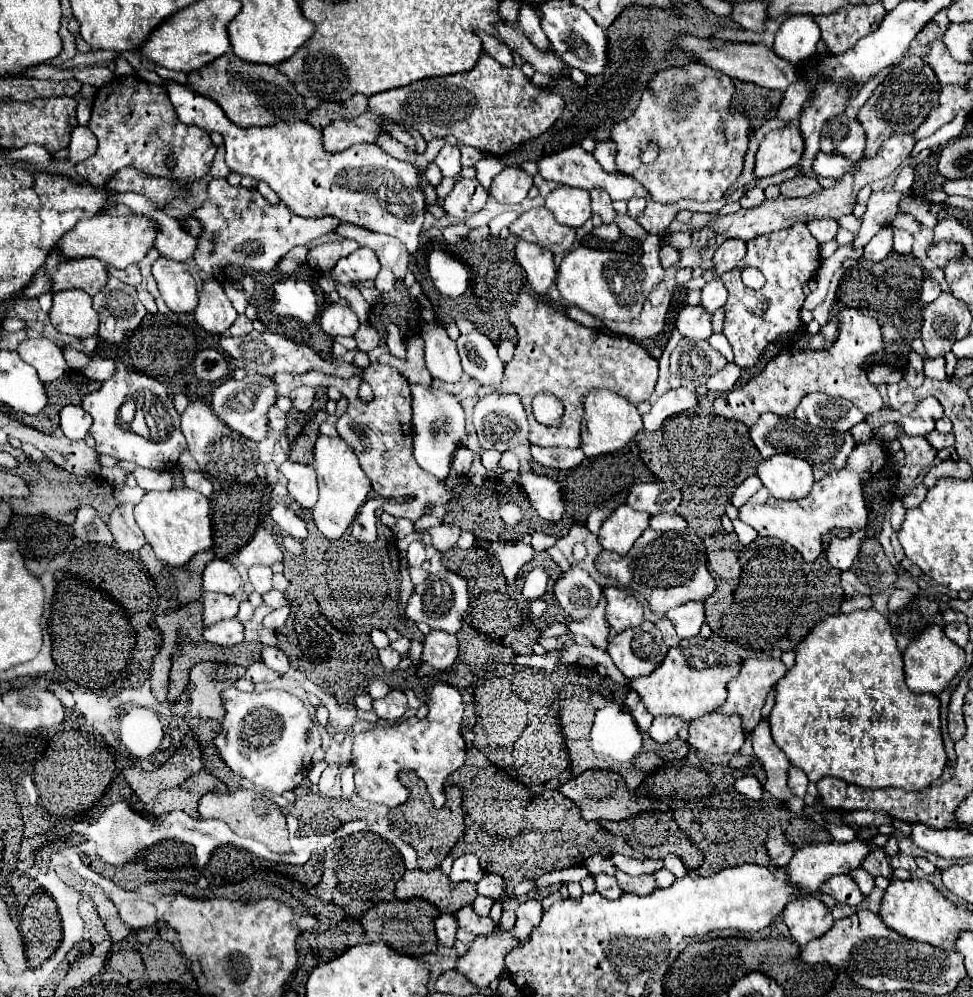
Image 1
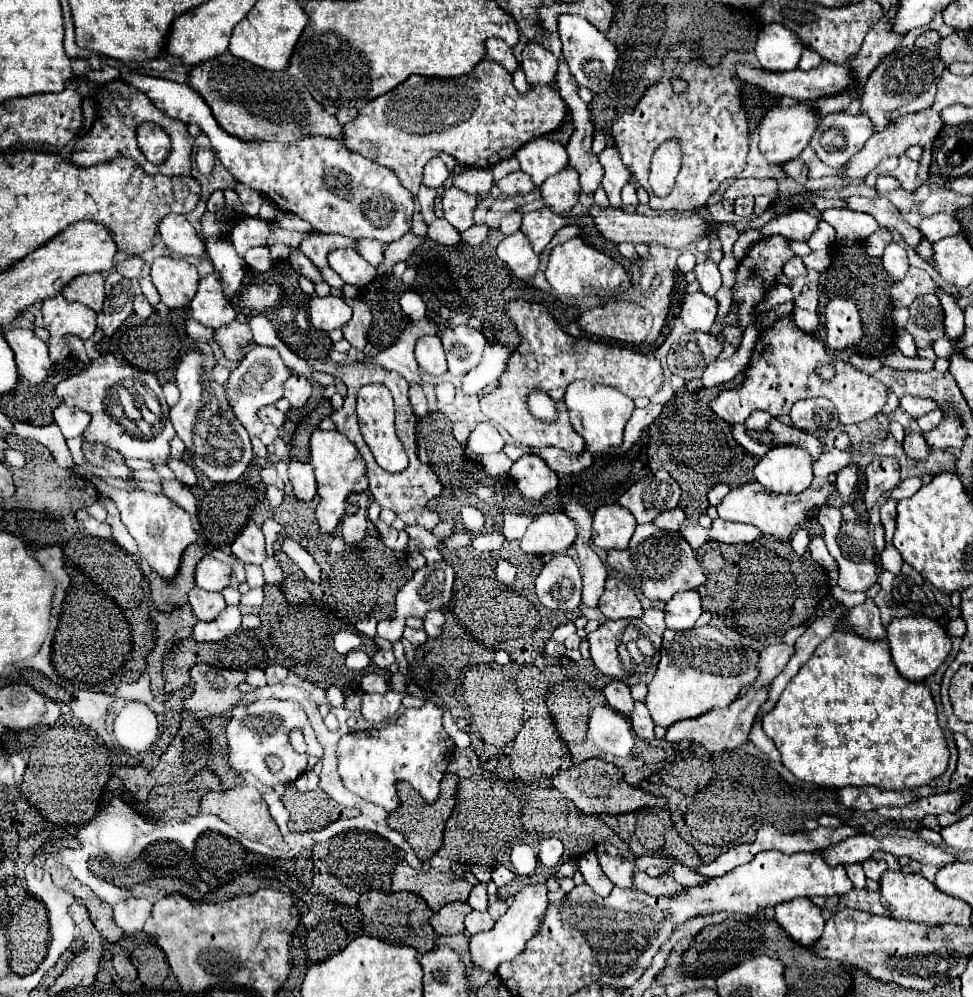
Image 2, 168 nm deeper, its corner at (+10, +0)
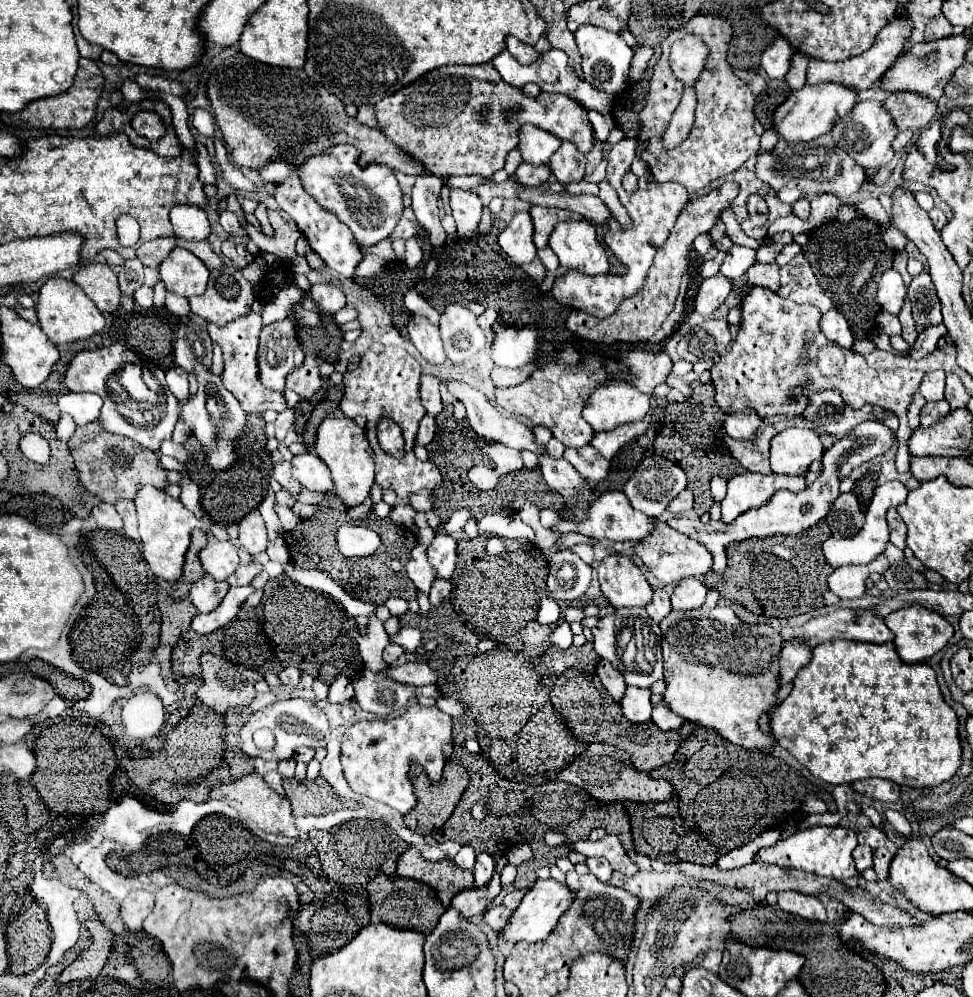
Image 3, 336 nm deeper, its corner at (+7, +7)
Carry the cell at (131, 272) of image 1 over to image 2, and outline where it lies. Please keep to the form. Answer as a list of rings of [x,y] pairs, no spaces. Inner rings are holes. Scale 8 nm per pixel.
[[[138,256],[122,260],[120,264],[116,264],[116,272],[122,274],[124,278],[138,278],[140,276],[140,268],[142,268],[142,260]]]

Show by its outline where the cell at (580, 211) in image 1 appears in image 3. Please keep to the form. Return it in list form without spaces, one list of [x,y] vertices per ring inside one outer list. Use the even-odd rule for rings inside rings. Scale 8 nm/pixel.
[[[563,141],[561,147],[551,155],[551,171],[555,179],[563,185],[569,185],[571,181],[581,181],[585,177],[585,155],[573,147],[571,141]]]

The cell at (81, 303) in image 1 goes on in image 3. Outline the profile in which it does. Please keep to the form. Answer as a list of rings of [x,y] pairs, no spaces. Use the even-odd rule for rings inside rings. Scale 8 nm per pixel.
[[[51,277],[41,287],[35,311],[37,311],[37,317],[39,317],[41,329],[57,345],[73,343],[73,341],[79,341],[79,339],[87,339],[91,335],[103,331],[103,327],[105,327],[105,317],[93,305],[93,301],[85,295],[85,291],[77,283],[65,281],[65,279],[59,279],[59,277]]]

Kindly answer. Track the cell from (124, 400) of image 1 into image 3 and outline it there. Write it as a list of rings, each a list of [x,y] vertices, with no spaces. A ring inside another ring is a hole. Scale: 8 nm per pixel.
[[[121,343],[77,353],[65,371],[65,387],[71,391],[91,391],[101,395],[103,409],[99,423],[109,433],[129,437],[151,451],[157,451],[161,441],[171,439],[179,417],[179,401],[169,391],[165,373]]]

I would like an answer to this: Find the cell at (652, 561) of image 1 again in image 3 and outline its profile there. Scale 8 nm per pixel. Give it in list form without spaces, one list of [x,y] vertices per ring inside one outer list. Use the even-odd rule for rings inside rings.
[[[657,521],[657,531],[653,531],[653,535],[649,535],[649,539],[643,539],[637,547],[635,547],[637,555],[643,559],[643,563],[647,565],[647,569],[663,583],[663,585],[675,585],[685,577],[697,577],[697,575],[705,575],[711,571],[713,565],[713,557],[711,553],[697,541],[673,531],[669,525],[659,523]]]

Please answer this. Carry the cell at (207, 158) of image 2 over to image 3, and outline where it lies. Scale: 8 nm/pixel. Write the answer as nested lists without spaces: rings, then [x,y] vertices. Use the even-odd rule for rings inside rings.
[[[195,109],[193,111],[193,117],[191,117],[191,123],[193,127],[201,133],[201,135],[207,135],[207,137],[213,137],[215,133],[215,121],[213,121],[213,115],[205,109]]]

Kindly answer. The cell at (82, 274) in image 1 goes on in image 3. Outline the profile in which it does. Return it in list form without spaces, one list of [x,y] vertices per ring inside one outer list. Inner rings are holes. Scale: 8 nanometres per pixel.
[[[81,265],[75,273],[75,281],[87,293],[87,297],[103,313],[115,313],[121,303],[121,291],[117,275],[109,265]]]

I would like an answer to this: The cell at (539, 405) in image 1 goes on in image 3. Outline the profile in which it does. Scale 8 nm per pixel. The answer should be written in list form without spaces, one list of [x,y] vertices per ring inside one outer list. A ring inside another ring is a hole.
[[[609,381],[591,393],[583,417],[595,431],[611,431],[623,423],[639,421],[651,405],[651,395],[623,381]]]

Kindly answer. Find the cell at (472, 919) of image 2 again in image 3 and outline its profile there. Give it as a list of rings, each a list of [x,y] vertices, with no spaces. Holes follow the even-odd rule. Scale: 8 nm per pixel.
[[[495,905],[495,907],[491,907],[489,911],[485,911],[483,921],[485,921],[489,927],[493,927],[495,931],[501,931],[501,929],[505,929],[505,925],[509,923],[511,915],[513,915],[511,909],[507,909],[507,907],[503,907],[503,905]]]

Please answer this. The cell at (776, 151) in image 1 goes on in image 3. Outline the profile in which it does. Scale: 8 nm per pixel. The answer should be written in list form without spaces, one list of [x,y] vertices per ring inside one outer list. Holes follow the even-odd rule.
[[[819,83],[819,85],[805,85],[799,91],[793,91],[789,99],[775,111],[775,131],[789,143],[797,141],[811,141],[819,135],[831,131],[831,127],[847,117],[853,107],[857,105],[857,89],[849,89],[837,83]]]

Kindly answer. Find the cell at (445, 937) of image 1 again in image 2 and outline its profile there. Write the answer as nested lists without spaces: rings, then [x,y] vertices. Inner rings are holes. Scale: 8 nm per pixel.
[[[464,902],[446,904],[430,918],[430,924],[436,930],[436,934],[440,934],[440,936],[460,934],[464,930],[466,910],[472,910],[472,908],[468,904],[464,904]]]

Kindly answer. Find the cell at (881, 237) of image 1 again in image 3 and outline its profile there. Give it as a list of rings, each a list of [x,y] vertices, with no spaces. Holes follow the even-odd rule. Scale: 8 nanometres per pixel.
[[[889,227],[885,233],[883,233],[883,241],[891,247],[891,249],[895,249],[895,251],[901,251],[901,249],[905,249],[905,245],[907,245],[907,235],[903,235],[903,231],[899,231],[899,229],[895,229],[895,227]]]

